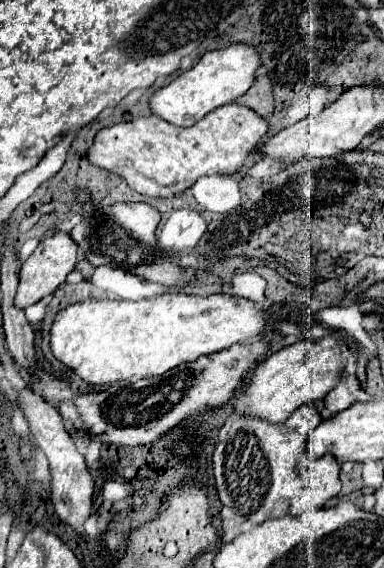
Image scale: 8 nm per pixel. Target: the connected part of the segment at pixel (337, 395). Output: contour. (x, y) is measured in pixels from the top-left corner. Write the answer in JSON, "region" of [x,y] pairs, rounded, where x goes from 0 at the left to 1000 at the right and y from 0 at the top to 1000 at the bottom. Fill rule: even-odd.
{"region":[[[898,657],[898,660],[893,660],[893,671],[888,671],[872,685],[862,685],[862,688],[852,692],[852,699],[846,699],[846,717],[852,717],[867,731],[898,724],[914,710],[924,710],[919,692],[935,688],[935,685],[940,685],[935,667],[930,667],[924,660],[914,660],[914,657]]]}

